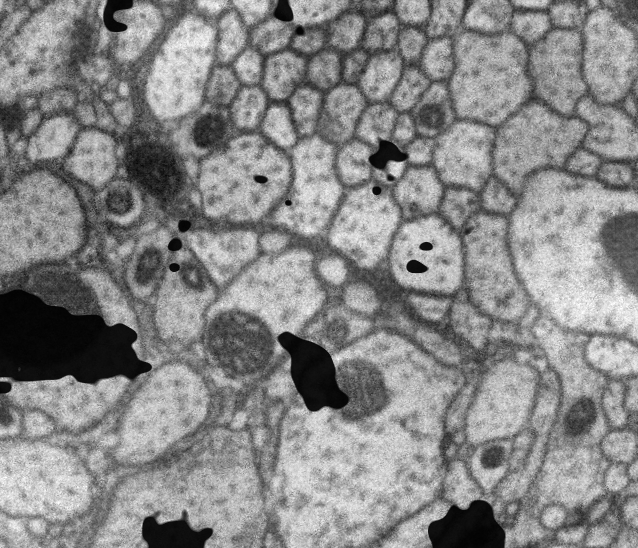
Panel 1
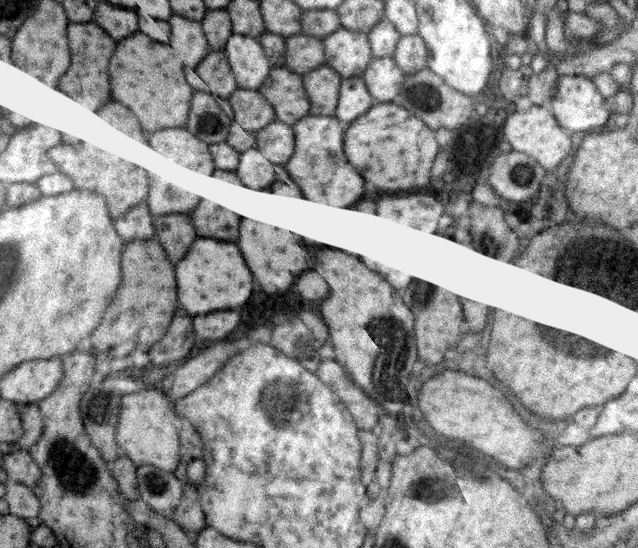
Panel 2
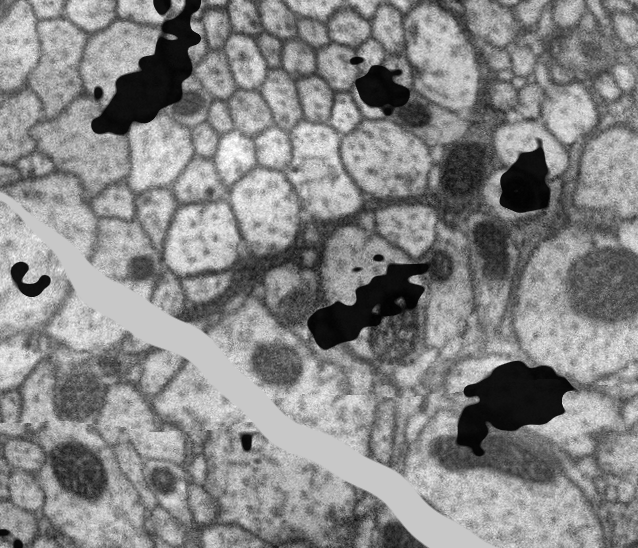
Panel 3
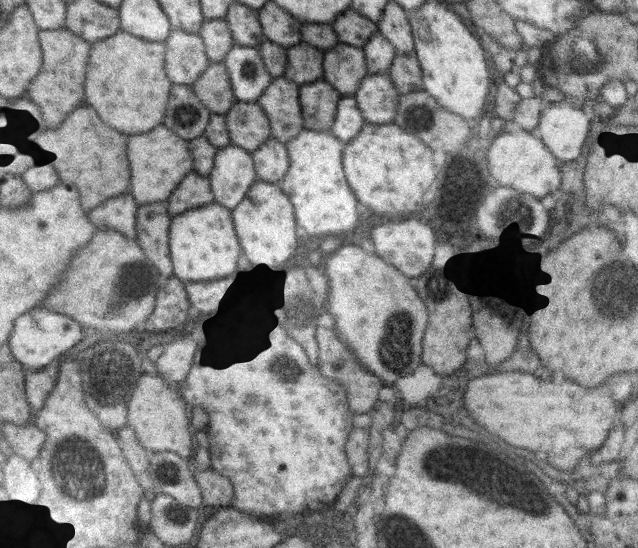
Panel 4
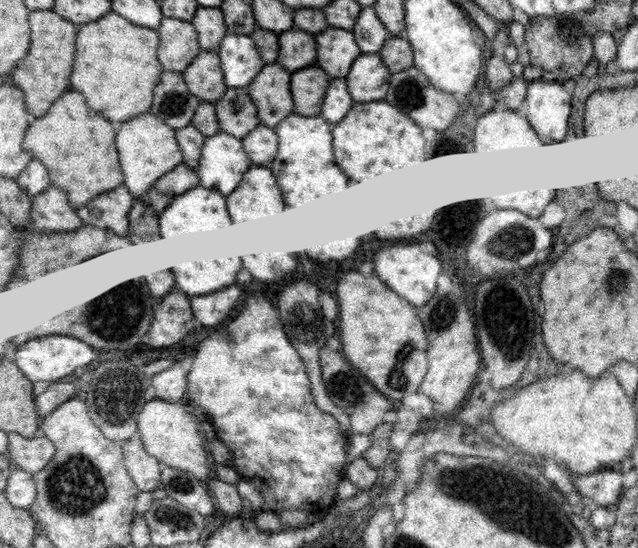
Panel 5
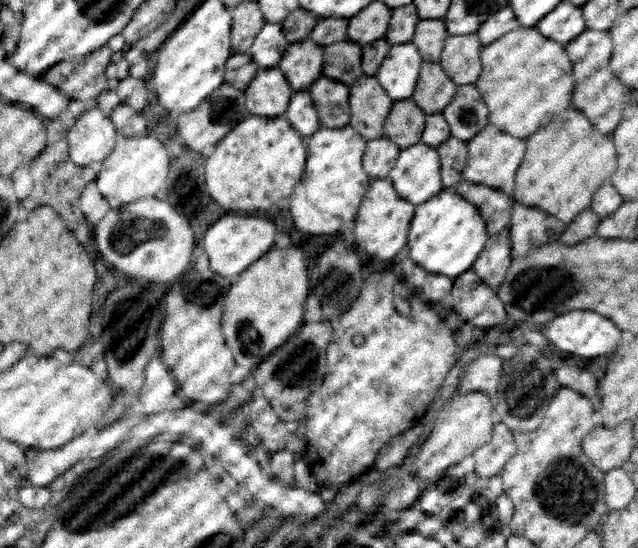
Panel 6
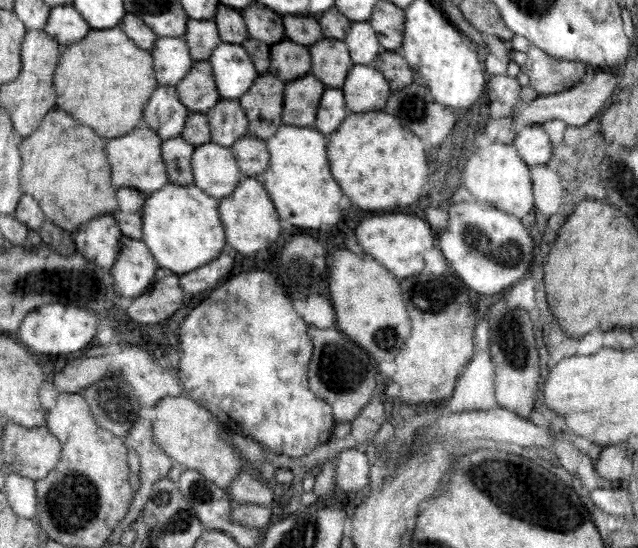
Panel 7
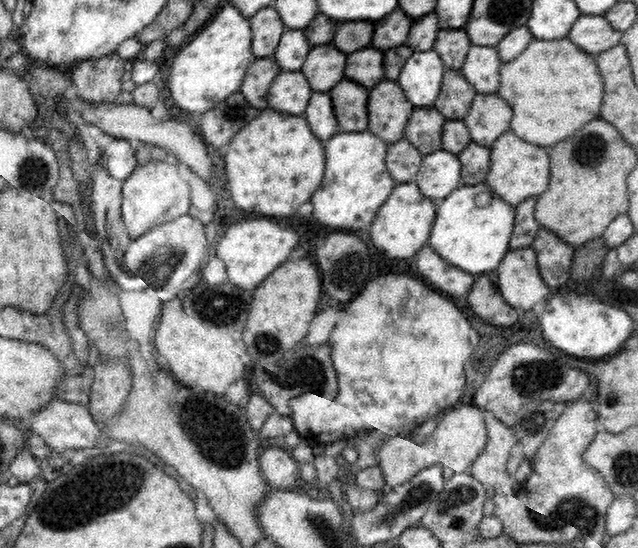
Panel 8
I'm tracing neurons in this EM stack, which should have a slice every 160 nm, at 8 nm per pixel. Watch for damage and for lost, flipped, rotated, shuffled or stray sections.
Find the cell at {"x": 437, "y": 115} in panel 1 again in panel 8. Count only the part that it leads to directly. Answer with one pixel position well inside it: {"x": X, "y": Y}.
{"x": 489, "y": 117}

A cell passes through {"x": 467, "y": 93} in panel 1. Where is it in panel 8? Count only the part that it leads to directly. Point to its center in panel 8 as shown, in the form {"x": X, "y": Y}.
{"x": 553, "y": 89}

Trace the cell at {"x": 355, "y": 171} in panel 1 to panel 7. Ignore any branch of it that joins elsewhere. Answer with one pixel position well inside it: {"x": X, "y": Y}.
{"x": 251, "y": 153}

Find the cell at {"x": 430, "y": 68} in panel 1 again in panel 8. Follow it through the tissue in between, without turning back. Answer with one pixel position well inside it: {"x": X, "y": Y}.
{"x": 481, "y": 68}

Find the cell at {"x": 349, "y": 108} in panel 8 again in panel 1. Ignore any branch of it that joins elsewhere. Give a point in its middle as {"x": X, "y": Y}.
{"x": 305, "y": 102}

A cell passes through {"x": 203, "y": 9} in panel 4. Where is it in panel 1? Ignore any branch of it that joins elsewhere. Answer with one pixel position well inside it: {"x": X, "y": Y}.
{"x": 411, "y": 6}

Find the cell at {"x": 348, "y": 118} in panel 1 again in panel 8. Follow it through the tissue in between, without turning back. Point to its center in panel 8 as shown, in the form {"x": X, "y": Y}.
{"x": 389, "y": 111}

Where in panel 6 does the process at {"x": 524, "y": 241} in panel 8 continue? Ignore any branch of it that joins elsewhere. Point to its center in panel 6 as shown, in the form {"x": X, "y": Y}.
{"x": 495, "y": 207}

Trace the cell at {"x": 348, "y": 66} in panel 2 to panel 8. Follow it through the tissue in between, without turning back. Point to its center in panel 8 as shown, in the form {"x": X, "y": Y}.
{"x": 324, "y": 69}

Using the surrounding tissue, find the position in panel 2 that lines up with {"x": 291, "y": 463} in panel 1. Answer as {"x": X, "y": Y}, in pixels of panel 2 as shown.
{"x": 351, "y": 482}

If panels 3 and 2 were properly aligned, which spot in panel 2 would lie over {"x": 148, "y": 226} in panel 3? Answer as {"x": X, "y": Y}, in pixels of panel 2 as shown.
{"x": 160, "y": 256}

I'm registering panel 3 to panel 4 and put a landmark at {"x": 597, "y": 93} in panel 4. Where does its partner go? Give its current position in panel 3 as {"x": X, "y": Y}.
{"x": 594, "y": 79}

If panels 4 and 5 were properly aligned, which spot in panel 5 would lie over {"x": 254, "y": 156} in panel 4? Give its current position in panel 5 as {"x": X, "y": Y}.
{"x": 251, "y": 143}

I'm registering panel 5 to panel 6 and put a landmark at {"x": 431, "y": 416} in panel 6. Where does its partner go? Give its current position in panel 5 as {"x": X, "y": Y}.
{"x": 209, "y": 427}

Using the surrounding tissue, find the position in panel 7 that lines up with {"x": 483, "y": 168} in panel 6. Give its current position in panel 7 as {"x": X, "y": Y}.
{"x": 154, "y": 168}

